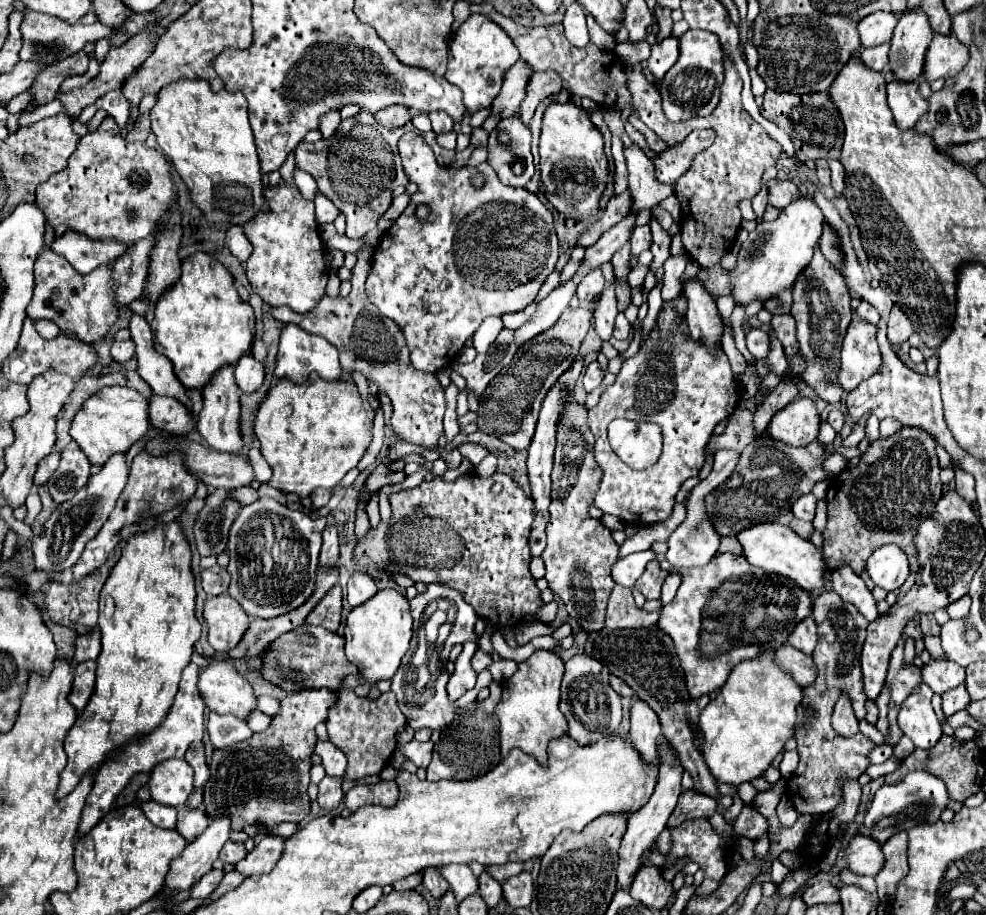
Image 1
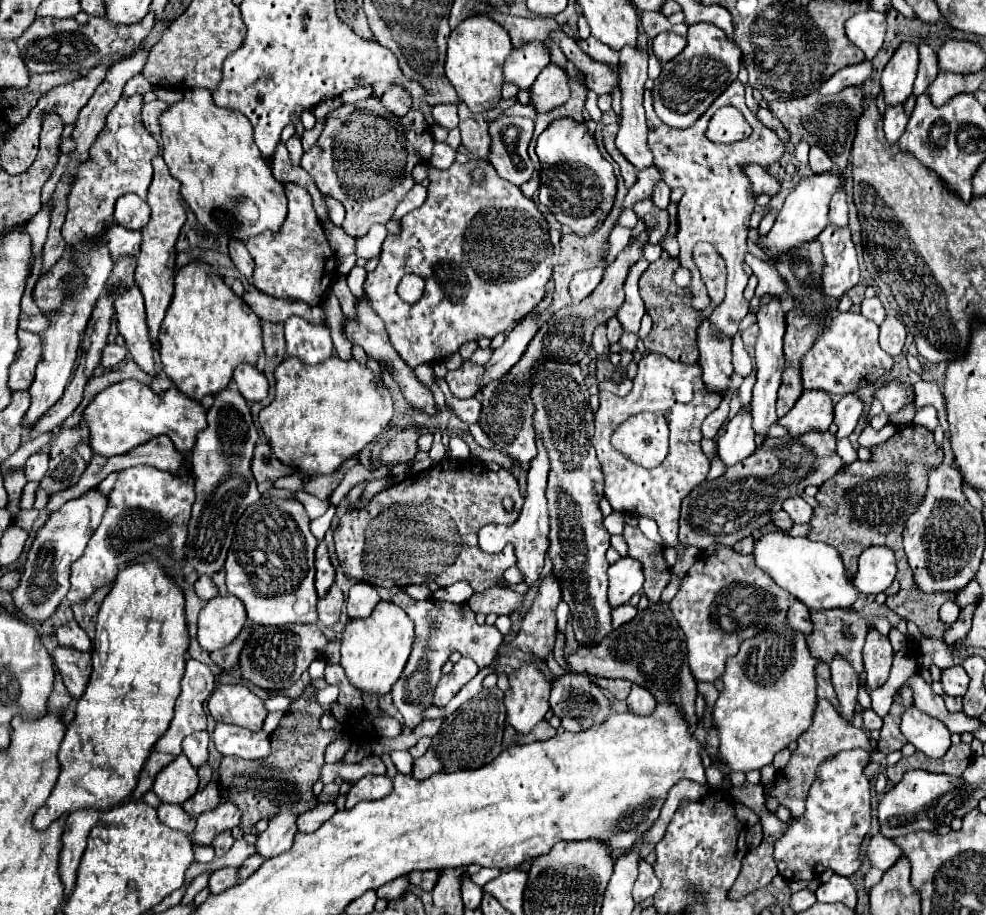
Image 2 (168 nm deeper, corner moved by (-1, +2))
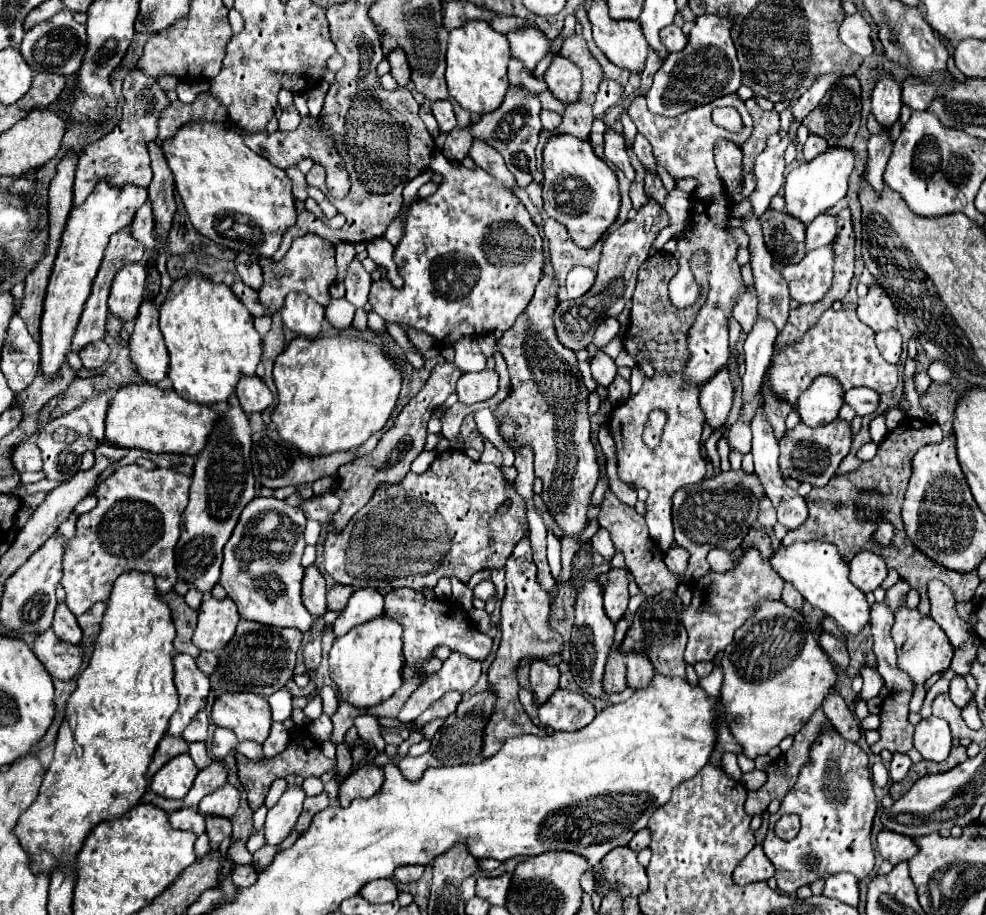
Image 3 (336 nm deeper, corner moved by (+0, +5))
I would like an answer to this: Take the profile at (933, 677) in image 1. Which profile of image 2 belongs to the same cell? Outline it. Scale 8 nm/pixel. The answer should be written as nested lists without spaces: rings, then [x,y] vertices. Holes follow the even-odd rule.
[[[960,665],[944,669],[942,671],[942,687],[944,687],[946,695],[964,697],[966,689],[968,689],[968,675],[962,671]]]

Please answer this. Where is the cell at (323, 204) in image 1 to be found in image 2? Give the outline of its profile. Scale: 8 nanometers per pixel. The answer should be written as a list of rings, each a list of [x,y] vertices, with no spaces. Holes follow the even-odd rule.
[[[278,143],[276,155],[272,157],[272,171],[274,171],[274,177],[280,181],[280,183],[298,183],[300,187],[304,187],[310,197],[312,197],[312,203],[314,203],[314,209],[316,213],[320,215],[320,219],[326,219],[328,217],[328,211],[326,211],[326,205],[324,205],[324,195],[318,191],[314,179],[300,167],[300,165],[294,165],[290,155],[288,155],[288,149],[284,143]]]

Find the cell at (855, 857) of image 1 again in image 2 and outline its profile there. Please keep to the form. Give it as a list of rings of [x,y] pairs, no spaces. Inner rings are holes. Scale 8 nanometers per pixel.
[[[874,835],[868,843],[868,857],[872,861],[872,867],[878,867],[882,871],[890,869],[900,857],[902,857],[902,849],[888,837],[884,835]]]

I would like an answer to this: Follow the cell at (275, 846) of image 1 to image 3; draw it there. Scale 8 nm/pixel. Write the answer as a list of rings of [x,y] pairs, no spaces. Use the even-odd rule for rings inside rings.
[[[289,784],[285,794],[279,798],[279,802],[267,812],[267,820],[263,826],[267,844],[279,846],[291,834],[291,830],[301,814],[303,800],[305,800],[303,788]]]

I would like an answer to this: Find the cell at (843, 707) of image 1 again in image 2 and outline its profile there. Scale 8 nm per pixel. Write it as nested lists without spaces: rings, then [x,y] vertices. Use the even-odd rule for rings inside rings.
[[[834,655],[830,667],[832,667],[832,685],[840,701],[840,715],[842,719],[850,723],[854,715],[854,705],[856,705],[858,673],[852,669],[852,665],[842,655]]]

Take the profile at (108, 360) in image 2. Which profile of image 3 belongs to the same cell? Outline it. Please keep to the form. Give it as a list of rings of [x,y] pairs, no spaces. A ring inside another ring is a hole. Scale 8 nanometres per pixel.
[[[103,340],[93,342],[93,344],[85,346],[79,352],[81,362],[83,362],[83,368],[87,368],[87,370],[97,370],[97,368],[105,366],[107,360],[109,360],[109,354],[111,354],[111,348]]]

